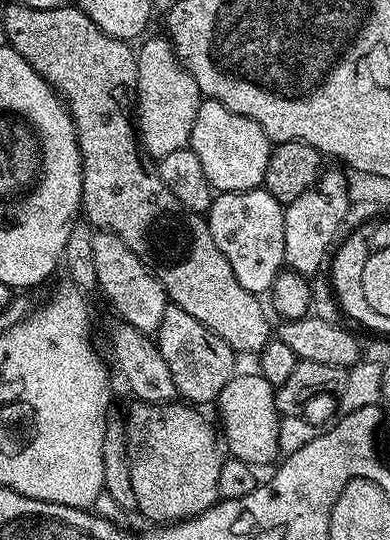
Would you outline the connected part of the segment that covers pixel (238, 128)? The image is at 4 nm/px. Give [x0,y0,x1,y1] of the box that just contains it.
[188,98,272,192]

